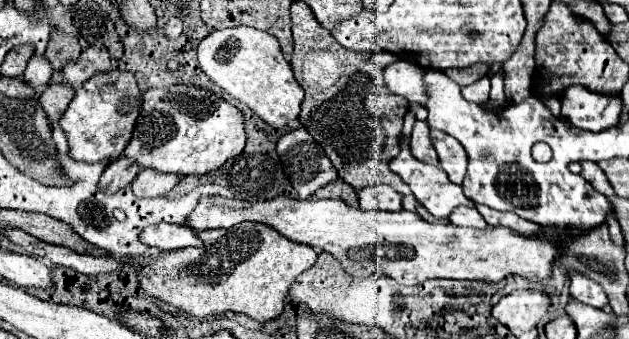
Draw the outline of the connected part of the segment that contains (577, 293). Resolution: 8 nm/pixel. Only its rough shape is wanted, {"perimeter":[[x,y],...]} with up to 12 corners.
{"perimeter":[[569,270],[569,290],[579,302],[603,308],[607,294],[595,280]]}

